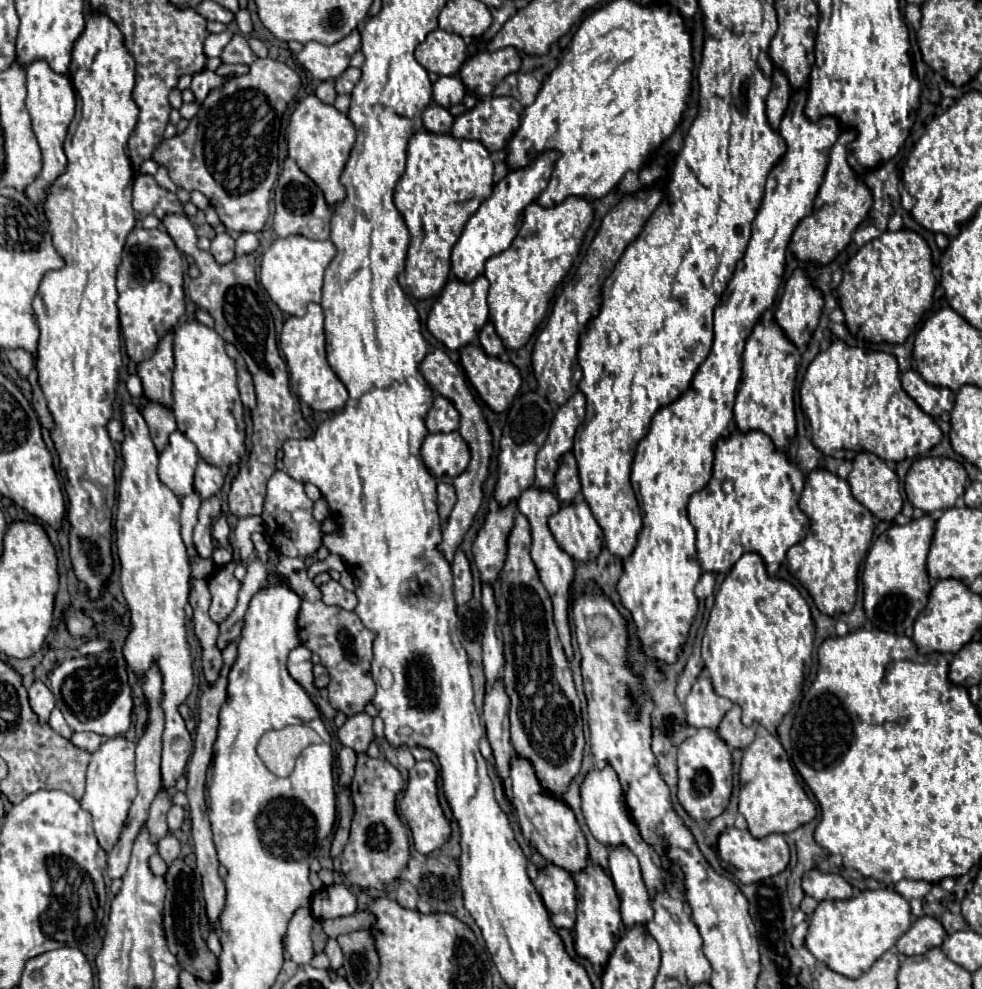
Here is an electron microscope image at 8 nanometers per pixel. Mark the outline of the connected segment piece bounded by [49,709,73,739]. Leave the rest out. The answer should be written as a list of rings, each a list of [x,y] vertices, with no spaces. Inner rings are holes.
[[[53,709],[53,715],[51,715],[51,719],[49,719],[49,727],[51,729],[55,729],[61,737],[65,737],[65,739],[71,739],[71,731],[69,731],[69,727],[67,727],[67,723],[65,723],[65,719],[63,719],[63,715],[61,715],[61,711],[59,709]]]

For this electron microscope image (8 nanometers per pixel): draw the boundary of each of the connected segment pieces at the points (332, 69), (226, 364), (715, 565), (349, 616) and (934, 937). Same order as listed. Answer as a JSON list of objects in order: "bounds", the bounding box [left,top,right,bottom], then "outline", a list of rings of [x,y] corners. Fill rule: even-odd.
[{"bounds":[297,31,361,81],"outline":[[[353,31],[349,37],[337,41],[329,47],[321,45],[317,41],[309,41],[297,53],[297,61],[315,79],[327,81],[327,79],[337,79],[349,67],[349,59],[359,49],[361,49],[361,35],[359,35],[359,31]]]},{"bounds":[173,321,245,467],"outline":[[[199,321],[183,323],[173,339],[173,413],[177,429],[197,445],[199,457],[213,467],[233,467],[245,457],[245,415],[237,389],[235,361],[225,353],[225,341]]]},{"bounds":[687,431,809,575],"outline":[[[733,431],[715,449],[713,477],[705,489],[691,495],[687,511],[697,531],[697,559],[703,573],[725,575],[743,553],[759,553],[767,573],[775,575],[789,547],[805,539],[809,519],[797,501],[803,475],[785,453],[777,451],[765,433]]]},{"bounds":[275,555,377,717],"outline":[[[277,555],[275,573],[283,579],[283,583],[301,597],[299,609],[299,639],[309,651],[321,657],[321,665],[329,671],[329,703],[333,709],[343,711],[347,717],[361,713],[363,707],[375,695],[375,683],[371,679],[371,661],[373,661],[373,641],[377,637],[375,631],[367,629],[361,619],[353,611],[345,611],[341,607],[329,607],[321,601],[319,587],[307,577],[307,569],[303,559],[289,559],[285,555]]]},{"bounds":[895,917,947,957],"outline":[[[919,917],[905,935],[899,937],[895,949],[907,957],[923,955],[933,947],[939,947],[945,939],[947,931],[941,927],[941,923],[933,917]]]}]

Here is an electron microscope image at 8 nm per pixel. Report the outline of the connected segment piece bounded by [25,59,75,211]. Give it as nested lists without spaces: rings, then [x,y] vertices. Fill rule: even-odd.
[[[37,59],[37,61],[29,63],[25,71],[27,71],[27,99],[25,99],[25,105],[27,105],[27,111],[31,115],[33,131],[35,131],[35,137],[39,141],[39,147],[41,147],[41,153],[43,153],[41,171],[39,171],[37,179],[25,189],[25,195],[41,211],[41,201],[45,199],[45,189],[65,169],[63,141],[65,141],[65,135],[67,135],[67,127],[73,119],[73,113],[75,113],[75,89],[73,89],[73,83],[67,75],[55,73],[49,67],[49,63],[43,61],[43,59]]]

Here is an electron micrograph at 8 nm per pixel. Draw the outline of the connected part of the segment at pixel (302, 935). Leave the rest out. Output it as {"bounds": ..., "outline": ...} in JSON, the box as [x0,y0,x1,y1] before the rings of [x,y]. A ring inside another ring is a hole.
{"bounds":[287,908,316,965],"outline":[[[310,908],[297,909],[289,921],[287,929],[287,949],[291,953],[291,959],[297,965],[309,963],[313,953],[311,947],[311,930],[316,919],[311,915]]]}

